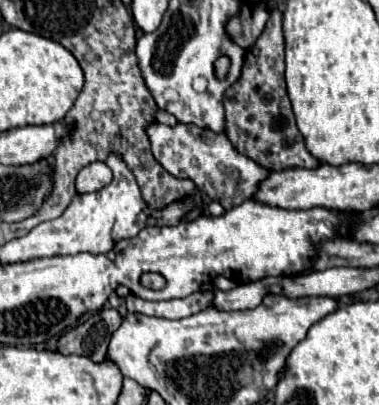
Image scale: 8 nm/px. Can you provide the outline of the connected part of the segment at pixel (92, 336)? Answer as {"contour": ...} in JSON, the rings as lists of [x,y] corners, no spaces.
{"contour":[[[103,308],[91,314],[81,326],[63,334],[57,342],[57,350],[61,354],[87,356],[97,364],[105,362],[109,338],[117,330],[117,326],[121,326],[121,322],[123,316],[115,308]]]}

